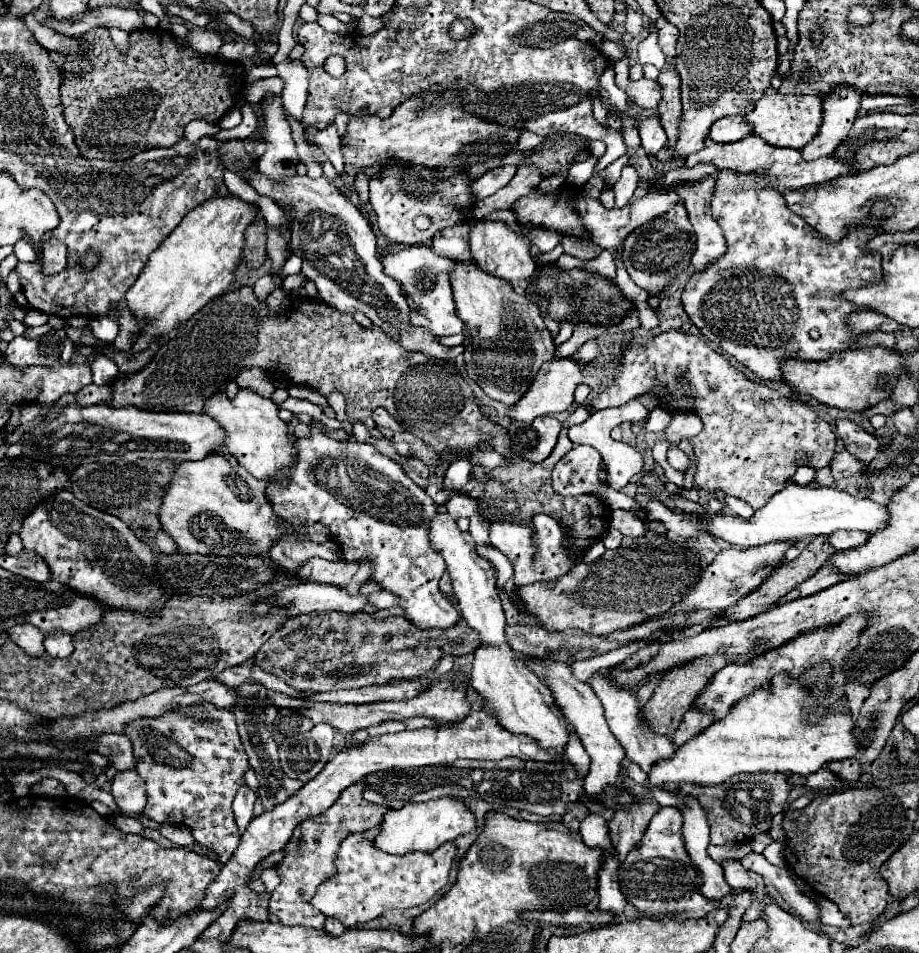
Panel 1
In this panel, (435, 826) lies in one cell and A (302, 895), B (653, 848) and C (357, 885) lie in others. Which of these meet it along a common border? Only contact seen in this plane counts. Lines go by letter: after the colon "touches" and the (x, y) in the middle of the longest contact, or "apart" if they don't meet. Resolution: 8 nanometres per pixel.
A: touches (384, 816)
B: apart
C: touches (410, 850)

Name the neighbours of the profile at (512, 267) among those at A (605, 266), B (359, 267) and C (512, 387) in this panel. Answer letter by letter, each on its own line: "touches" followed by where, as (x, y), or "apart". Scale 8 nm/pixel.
A: apart
B: apart
C: touches (492, 275)

